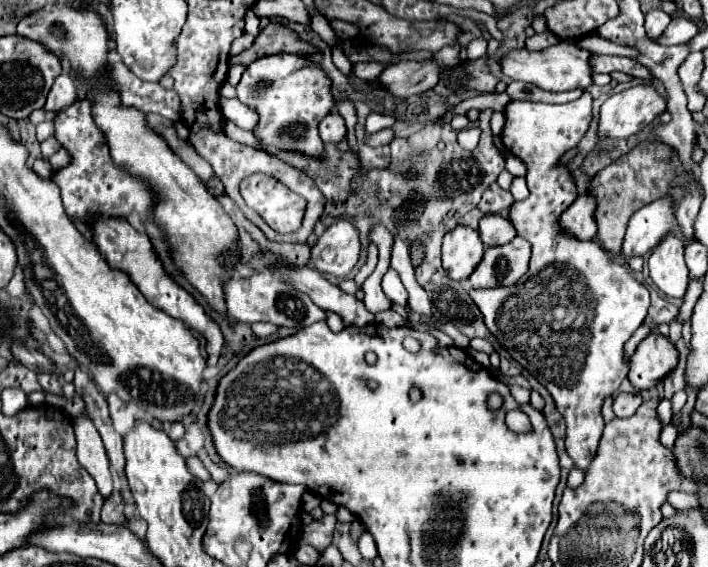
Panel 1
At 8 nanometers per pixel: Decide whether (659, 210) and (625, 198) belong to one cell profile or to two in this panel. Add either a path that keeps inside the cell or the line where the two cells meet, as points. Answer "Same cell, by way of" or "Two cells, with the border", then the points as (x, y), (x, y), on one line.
Two cells, with the border (621, 258), (621, 247), (623, 246), (625, 233), (627, 232), (631, 217), (643, 207), (649, 205), (649, 203), (663, 199), (666, 196)

